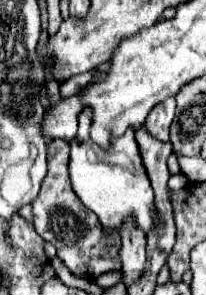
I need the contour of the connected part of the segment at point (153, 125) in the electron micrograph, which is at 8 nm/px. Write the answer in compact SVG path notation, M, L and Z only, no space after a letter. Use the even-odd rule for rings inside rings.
M168 98L168 100L156 104L156 108L152 108L152 112L146 118L148 132L152 132L152 136L156 136L158 140L168 142L168 130L170 130L170 124L174 120L174 112L176 112L174 98Z

